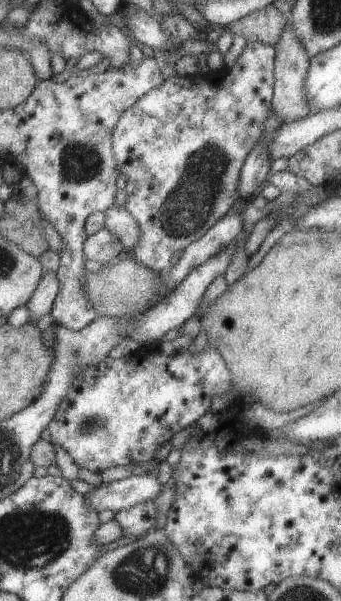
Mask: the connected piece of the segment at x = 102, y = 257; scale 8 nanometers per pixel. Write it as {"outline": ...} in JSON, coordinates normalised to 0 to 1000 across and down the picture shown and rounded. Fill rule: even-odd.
{"outline":[[[308,379],[290,381],[273,391],[252,393],[240,404],[249,431],[287,434],[302,441],[314,441],[317,434],[337,431],[355,421],[355,414],[349,398]]]}

